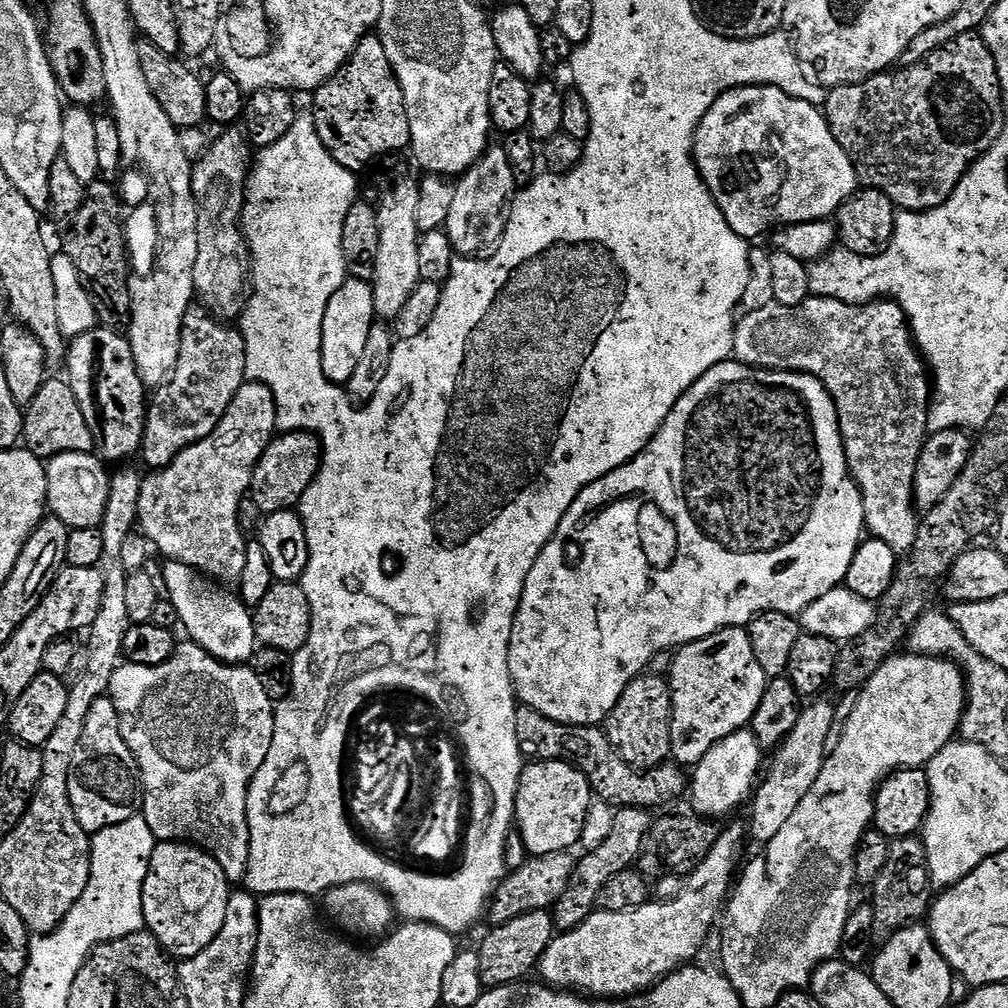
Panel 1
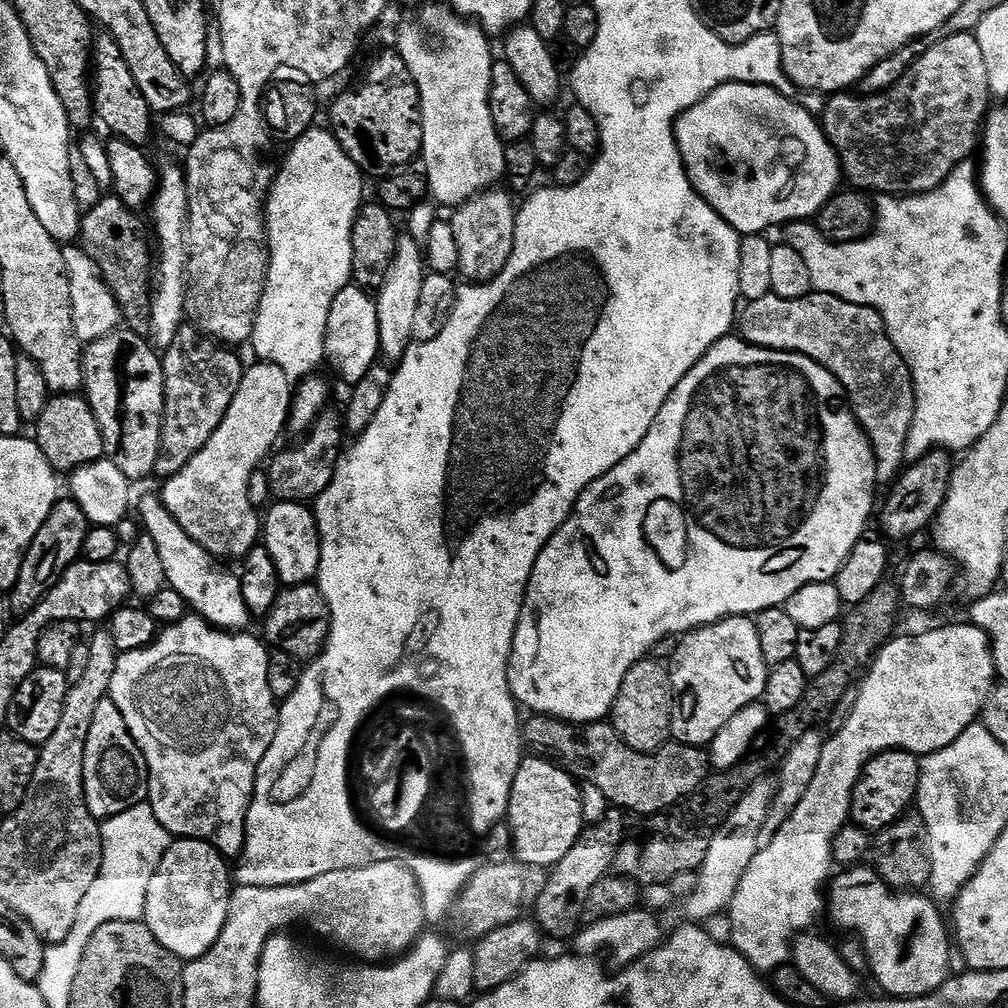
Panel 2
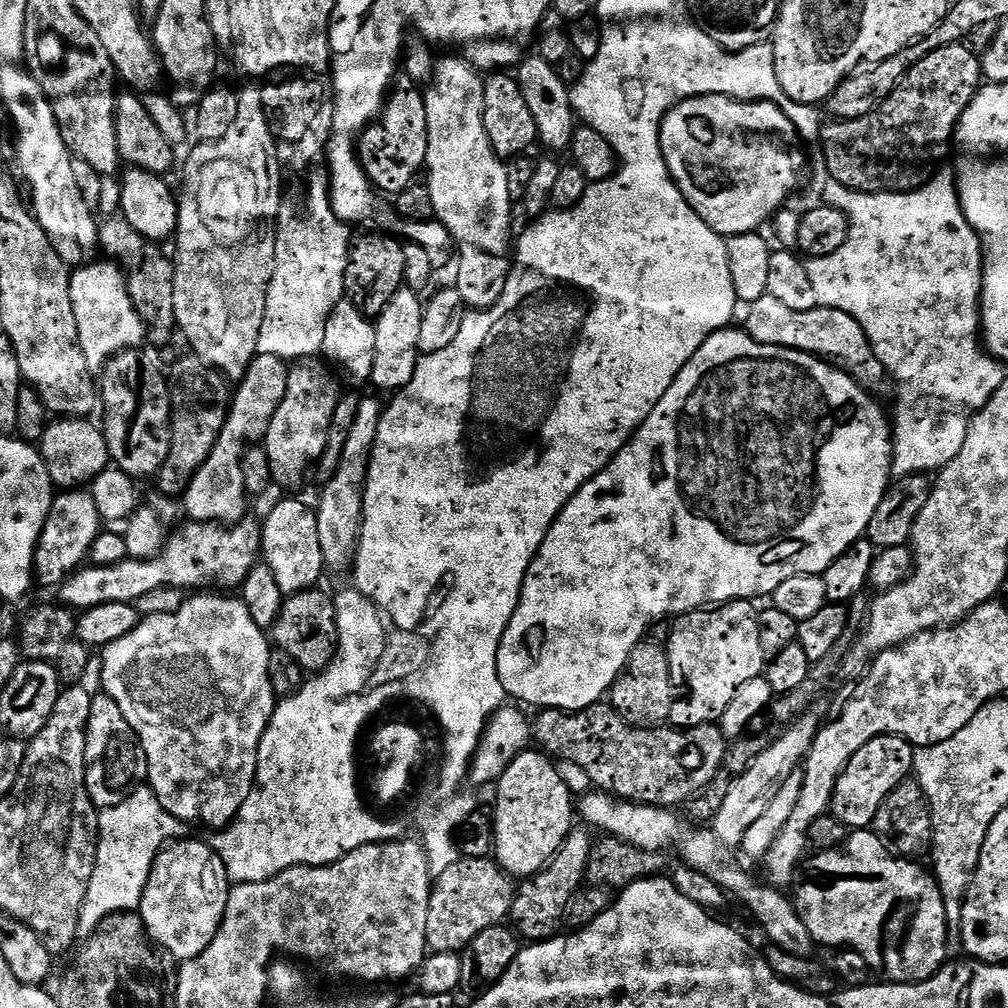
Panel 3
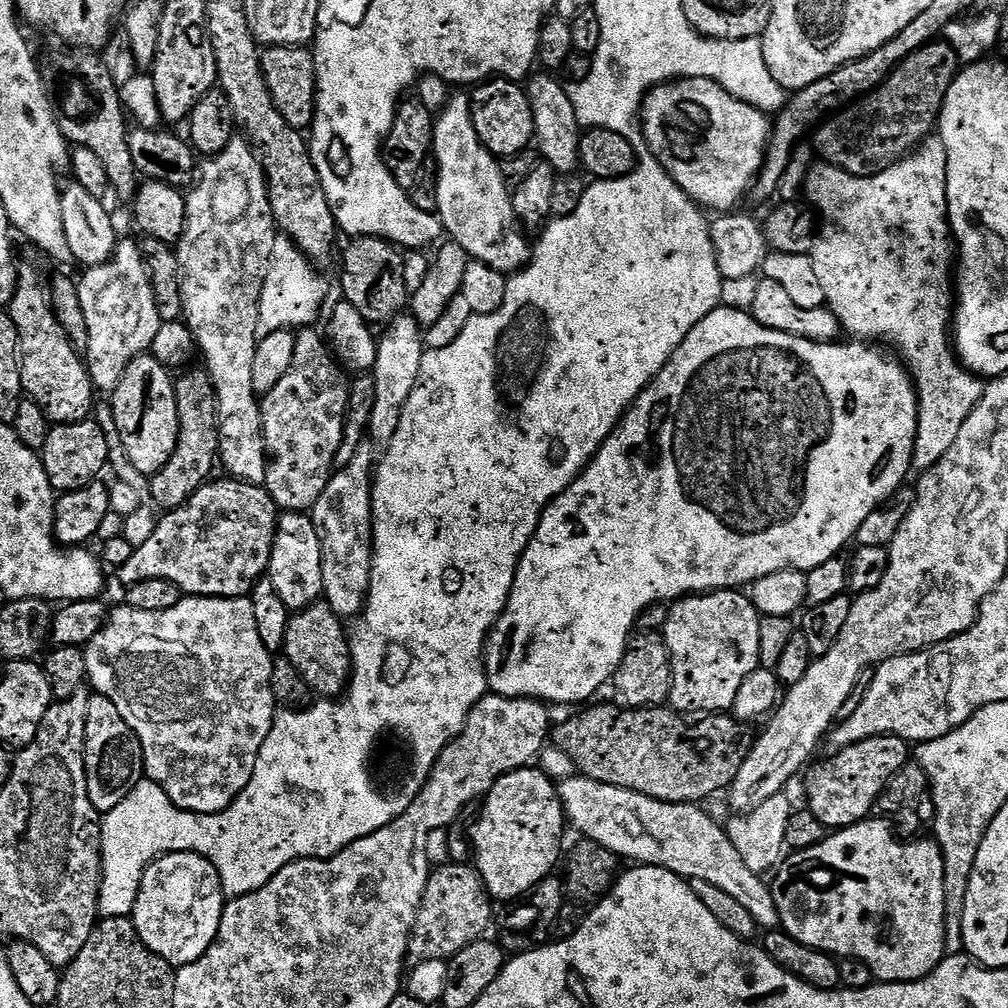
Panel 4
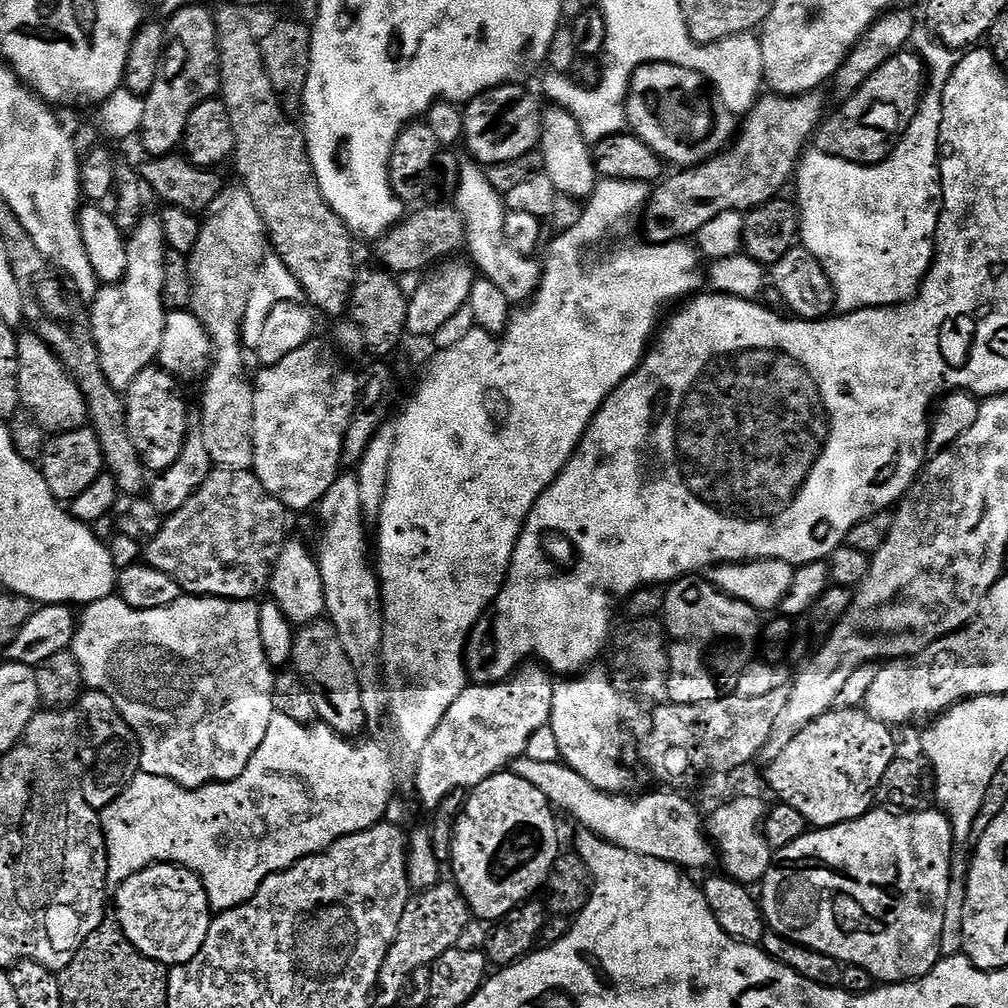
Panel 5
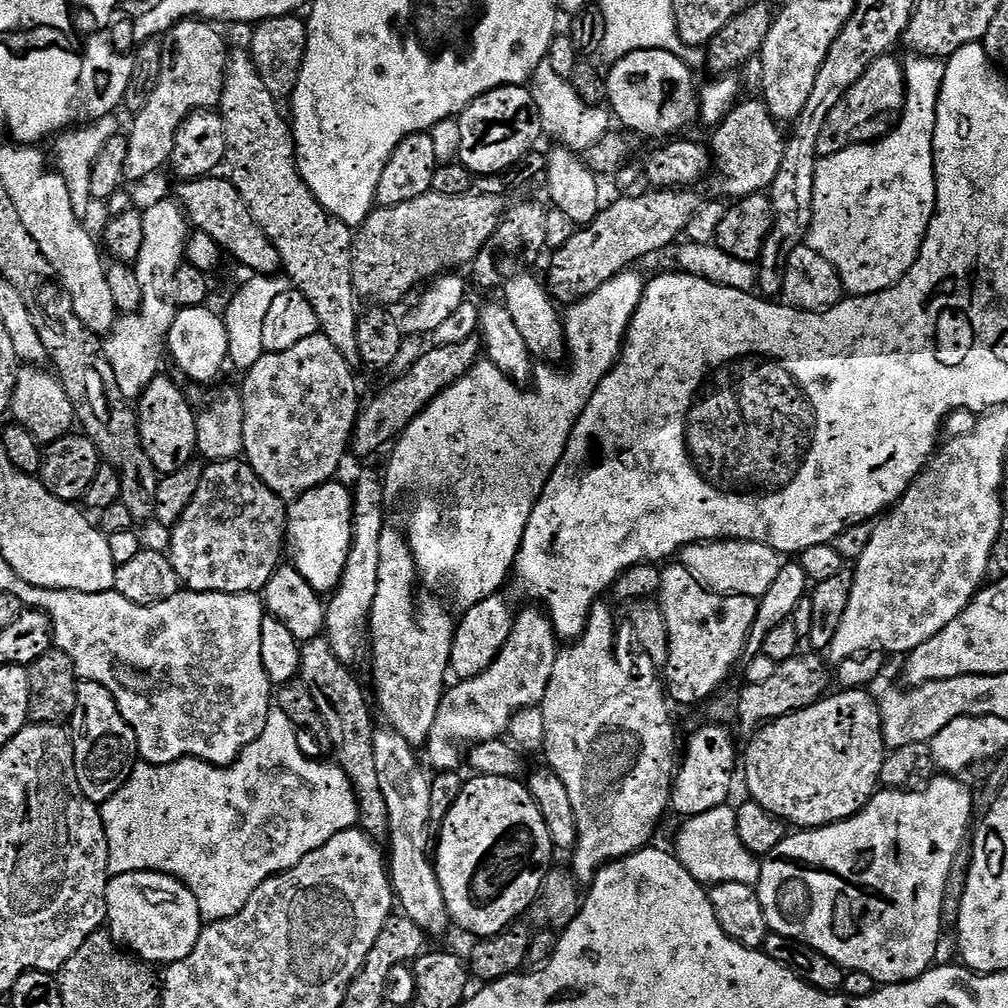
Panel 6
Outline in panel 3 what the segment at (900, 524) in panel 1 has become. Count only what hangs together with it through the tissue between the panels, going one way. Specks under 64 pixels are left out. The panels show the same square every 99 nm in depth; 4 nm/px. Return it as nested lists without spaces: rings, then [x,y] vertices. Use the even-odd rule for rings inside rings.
[[[769,294],[759,296],[753,304],[747,305],[746,331],[763,344],[781,344],[784,348],[794,348],[798,352],[811,352],[813,356],[827,358],[873,394],[886,391],[890,385],[890,373],[872,349],[872,344],[855,317],[838,308],[815,307],[806,306],[796,310],[786,306],[778,297]]]

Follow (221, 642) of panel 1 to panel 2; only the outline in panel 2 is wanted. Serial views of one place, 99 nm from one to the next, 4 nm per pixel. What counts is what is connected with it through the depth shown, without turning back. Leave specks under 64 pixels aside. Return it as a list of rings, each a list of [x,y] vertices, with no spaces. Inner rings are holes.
[[[156,493],[144,494],[136,502],[136,512],[143,531],[154,540],[163,563],[167,587],[173,588],[185,600],[187,607],[214,628],[226,632],[247,629],[250,613],[246,598],[242,596],[242,582],[235,571],[227,568],[227,563],[211,556],[166,510],[163,499]]]

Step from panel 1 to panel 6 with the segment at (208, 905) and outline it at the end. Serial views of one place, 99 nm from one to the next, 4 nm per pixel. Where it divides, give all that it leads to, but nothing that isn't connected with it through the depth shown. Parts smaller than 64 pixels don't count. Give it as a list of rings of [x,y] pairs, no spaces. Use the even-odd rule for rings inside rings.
[[[127,872],[112,876],[106,890],[107,931],[117,944],[153,966],[185,960],[202,931],[196,896],[181,880],[161,872]]]

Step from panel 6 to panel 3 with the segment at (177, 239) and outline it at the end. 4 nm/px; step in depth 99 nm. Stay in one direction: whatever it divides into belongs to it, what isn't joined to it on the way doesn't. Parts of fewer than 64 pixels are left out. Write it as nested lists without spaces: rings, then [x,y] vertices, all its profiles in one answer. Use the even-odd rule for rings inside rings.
[[[115,262],[88,264],[71,273],[70,302],[74,306],[74,322],[78,326],[78,342],[86,354],[88,367],[103,369],[104,365],[126,348],[143,345],[146,340],[144,320],[140,317],[128,289],[124,270]]]

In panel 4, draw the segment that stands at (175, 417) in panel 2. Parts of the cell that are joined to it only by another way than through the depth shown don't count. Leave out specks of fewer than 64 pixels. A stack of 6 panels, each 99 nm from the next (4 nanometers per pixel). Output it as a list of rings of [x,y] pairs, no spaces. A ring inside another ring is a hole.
[[[203,367],[193,372],[181,371],[175,377],[176,401],[178,402],[178,446],[170,454],[170,462],[151,476],[150,494],[157,509],[180,508],[203,484],[213,479],[212,471],[218,468],[220,454],[220,423],[218,422],[218,394],[214,382]]]

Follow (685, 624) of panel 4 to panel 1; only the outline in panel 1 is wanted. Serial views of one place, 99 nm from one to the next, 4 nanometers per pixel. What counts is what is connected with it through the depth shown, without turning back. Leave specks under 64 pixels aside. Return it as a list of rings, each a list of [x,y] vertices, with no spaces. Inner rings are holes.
[[[744,626],[724,628],[683,645],[675,656],[670,687],[672,726],[678,738],[673,739],[672,756],[681,765],[695,766],[722,738],[751,725],[770,676],[758,655],[751,631]]]

